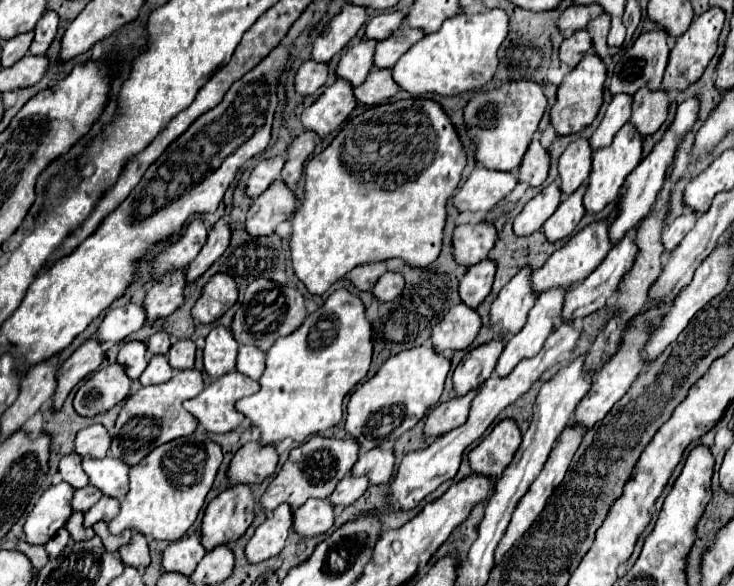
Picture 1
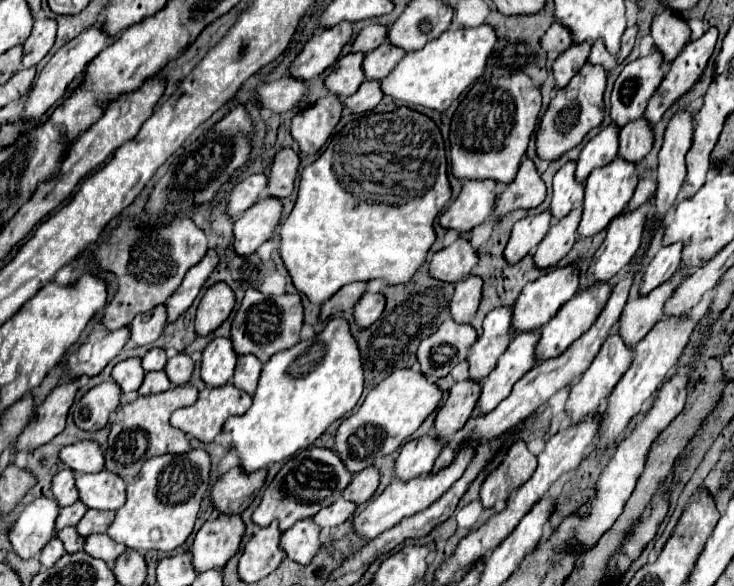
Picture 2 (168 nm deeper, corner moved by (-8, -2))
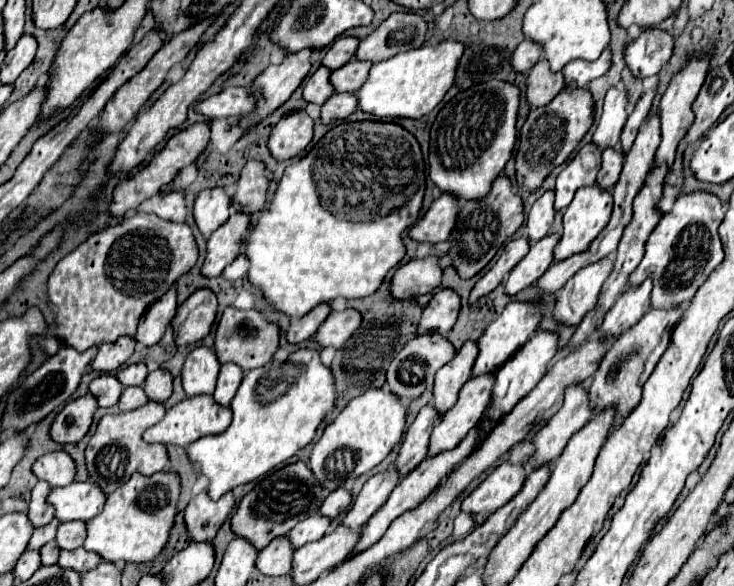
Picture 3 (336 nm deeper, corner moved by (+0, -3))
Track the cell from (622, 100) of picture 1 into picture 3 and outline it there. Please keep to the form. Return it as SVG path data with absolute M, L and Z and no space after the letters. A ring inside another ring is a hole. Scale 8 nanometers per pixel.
M587 143L569 161L563 173L559 173L557 187L555 187L555 197L557 197L555 209L557 211L565 209L571 203L579 187L595 183L595 177L599 173L599 157L601 157L601 149L595 149L595 145Z

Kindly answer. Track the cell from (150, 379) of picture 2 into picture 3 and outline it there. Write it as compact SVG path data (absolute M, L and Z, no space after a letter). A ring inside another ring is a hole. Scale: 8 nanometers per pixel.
M125 387L123 389L123 395L119 399L119 409L121 411L131 411L131 409L137 409L141 405L145 405L149 401L147 393L141 389L141 387Z

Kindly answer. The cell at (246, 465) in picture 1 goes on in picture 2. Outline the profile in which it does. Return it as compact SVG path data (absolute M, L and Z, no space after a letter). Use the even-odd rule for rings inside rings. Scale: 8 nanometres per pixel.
M231 468L211 488L211 506L221 514L241 514L257 496L265 484L267 472L253 472L251 476L239 476L239 468Z

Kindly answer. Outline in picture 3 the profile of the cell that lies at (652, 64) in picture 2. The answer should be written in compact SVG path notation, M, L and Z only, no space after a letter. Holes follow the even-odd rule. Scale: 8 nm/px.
M611 87L607 91L603 115L597 125L597 131L593 133L593 143L597 143L601 149L611 147L611 145L619 145L619 135L623 131L627 117L629 117L627 105L629 105L627 89Z

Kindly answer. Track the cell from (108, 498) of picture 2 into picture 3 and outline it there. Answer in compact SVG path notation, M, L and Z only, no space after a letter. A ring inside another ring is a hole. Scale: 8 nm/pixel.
M91 479L73 481L67 487L55 487L49 493L49 503L55 505L55 517L59 521L89 521L105 505L105 493Z

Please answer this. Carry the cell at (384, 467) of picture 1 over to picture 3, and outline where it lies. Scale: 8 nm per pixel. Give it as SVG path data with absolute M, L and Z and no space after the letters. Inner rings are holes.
M339 487L327 495L327 499L321 505L321 513L335 519L335 517L339 517L339 513L345 513L349 509L351 499L353 499L351 491L345 487Z

